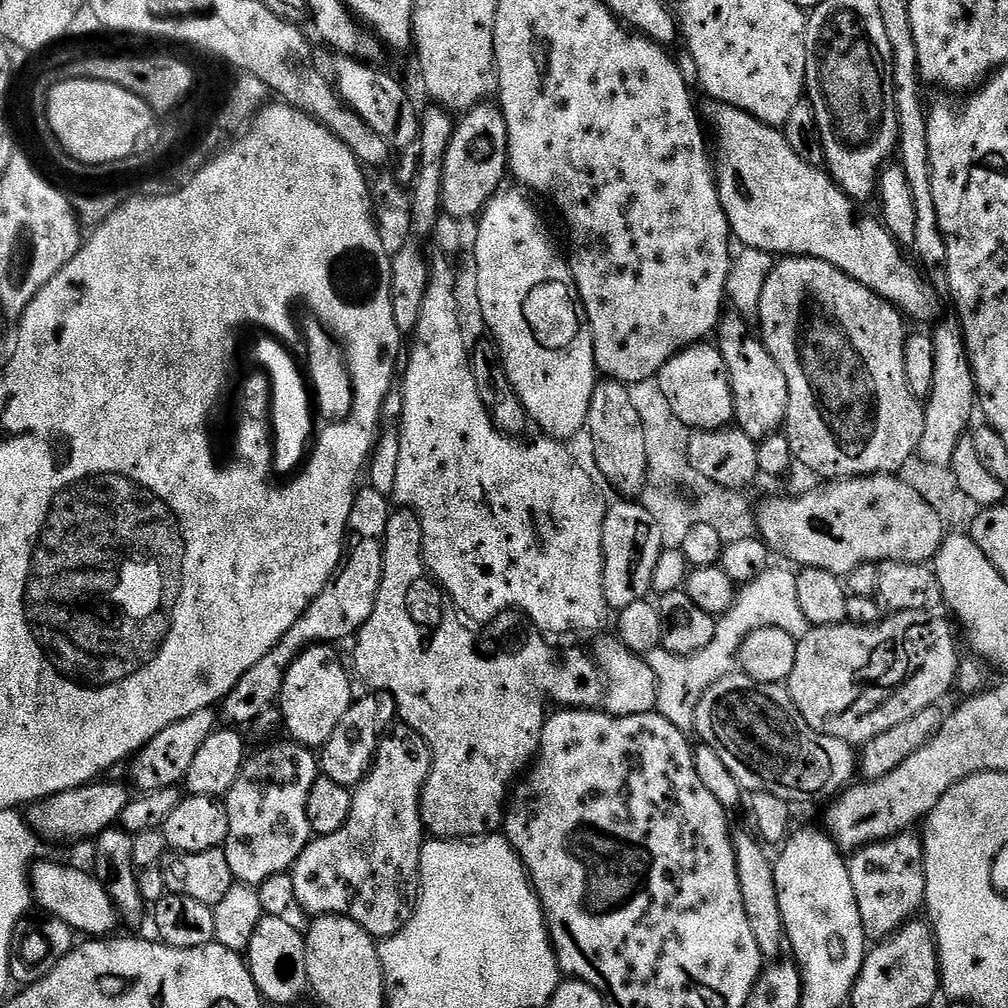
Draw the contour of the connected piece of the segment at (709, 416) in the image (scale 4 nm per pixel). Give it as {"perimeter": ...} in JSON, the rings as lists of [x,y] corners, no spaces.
{"perimeter":[[[712,342],[691,344],[662,366],[658,381],[662,393],[678,419],[688,430],[714,430],[726,428],[733,423],[736,411],[732,387],[728,377],[728,367],[722,358],[719,347]]]}

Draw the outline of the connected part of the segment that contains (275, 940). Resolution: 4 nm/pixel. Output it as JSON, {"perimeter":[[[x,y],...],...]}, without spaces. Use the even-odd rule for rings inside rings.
{"perimeter":[[[263,915],[246,949],[246,963],[250,974],[265,1001],[292,1004],[303,992],[309,991],[306,974],[305,933],[283,916]]]}

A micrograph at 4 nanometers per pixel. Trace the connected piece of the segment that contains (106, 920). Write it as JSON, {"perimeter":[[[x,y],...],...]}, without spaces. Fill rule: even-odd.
{"perimeter":[[[37,859],[33,863],[30,873],[32,894],[37,905],[41,904],[43,911],[50,916],[62,918],[77,933],[85,932],[83,935],[88,938],[108,938],[113,935],[116,924],[121,923],[120,913],[117,912],[114,902],[110,898],[108,889],[102,881],[96,879],[91,871],[83,872],[80,868],[71,868],[68,864],[55,864],[52,860]]]}

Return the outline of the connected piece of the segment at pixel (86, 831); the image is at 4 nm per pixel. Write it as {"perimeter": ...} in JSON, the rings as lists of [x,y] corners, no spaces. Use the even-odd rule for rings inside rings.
{"perimeter":[[[93,782],[82,788],[71,788],[47,796],[44,800],[37,800],[27,809],[28,825],[41,841],[88,839],[91,841],[119,821],[122,810],[126,810],[130,799],[130,792],[122,785],[100,783],[104,782]]]}

